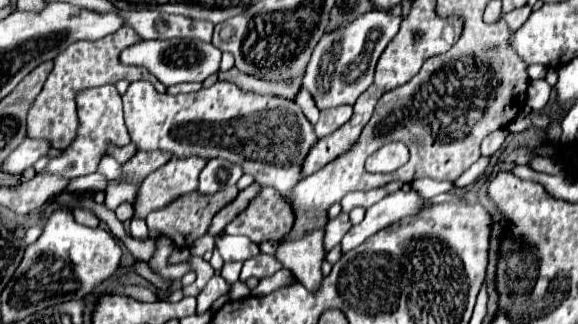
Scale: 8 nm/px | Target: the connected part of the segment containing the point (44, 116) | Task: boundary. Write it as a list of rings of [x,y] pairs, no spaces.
[[[122,28],[122,30],[118,30],[106,38],[100,38],[92,44],[74,42],[62,54],[58,54],[54,58],[54,68],[52,68],[42,92],[38,94],[34,106],[28,112],[28,136],[30,138],[48,138],[54,148],[70,146],[70,142],[74,142],[76,132],[78,132],[78,110],[76,110],[74,98],[82,90],[88,90],[88,88],[114,84],[114,82],[126,78],[128,82],[148,80],[154,84],[154,88],[158,92],[166,92],[166,86],[162,82],[158,82],[146,68],[124,66],[118,60],[118,54],[122,52],[122,48],[136,44],[136,42],[140,42],[140,36],[132,28]]]

